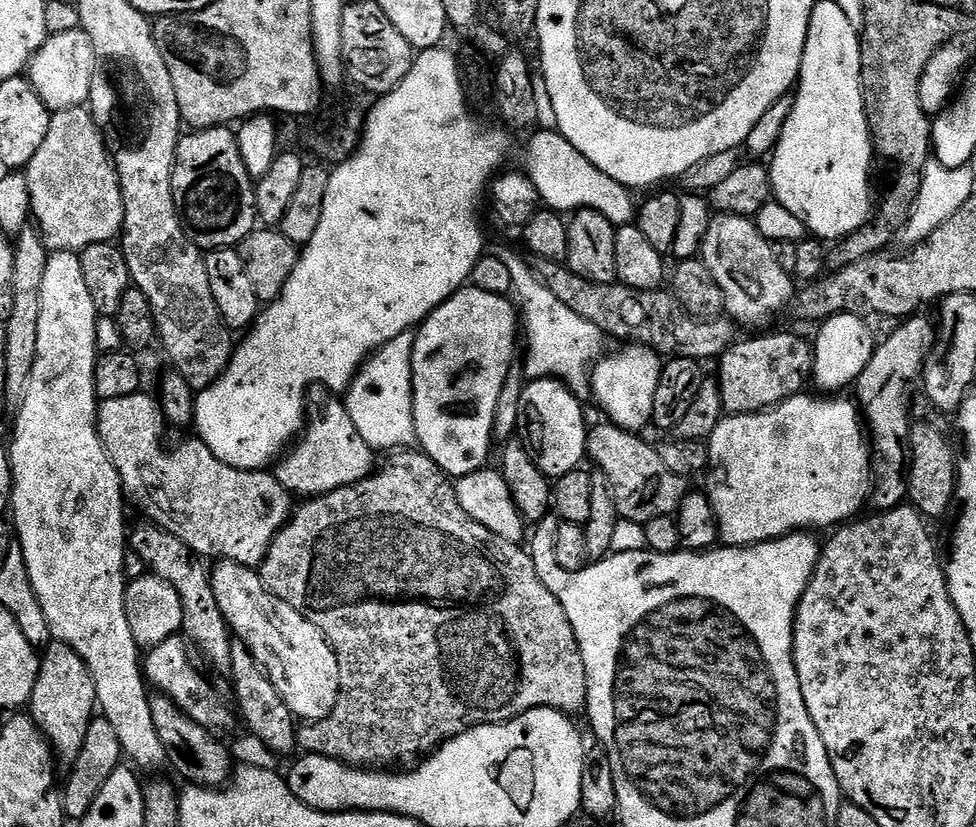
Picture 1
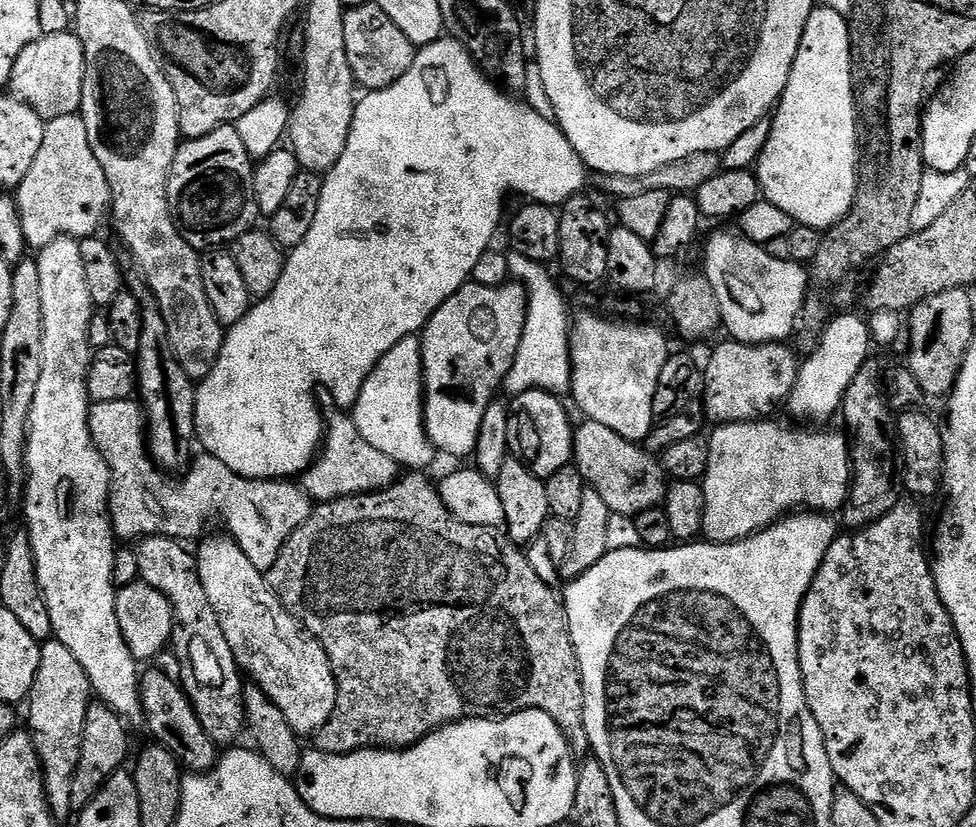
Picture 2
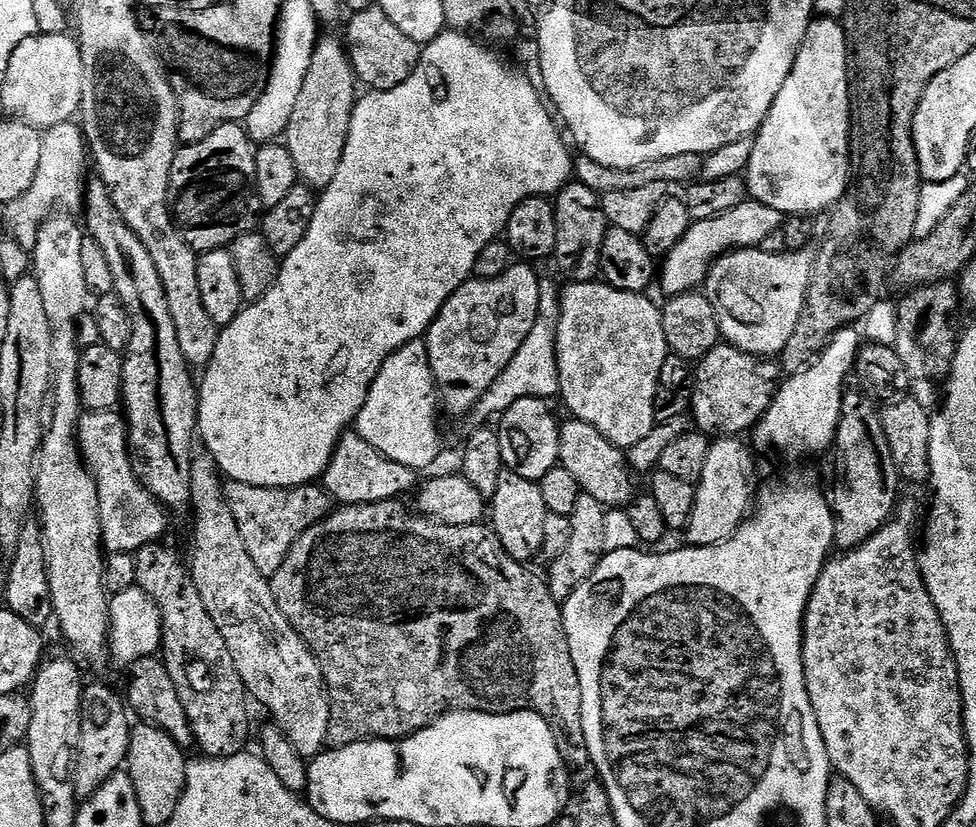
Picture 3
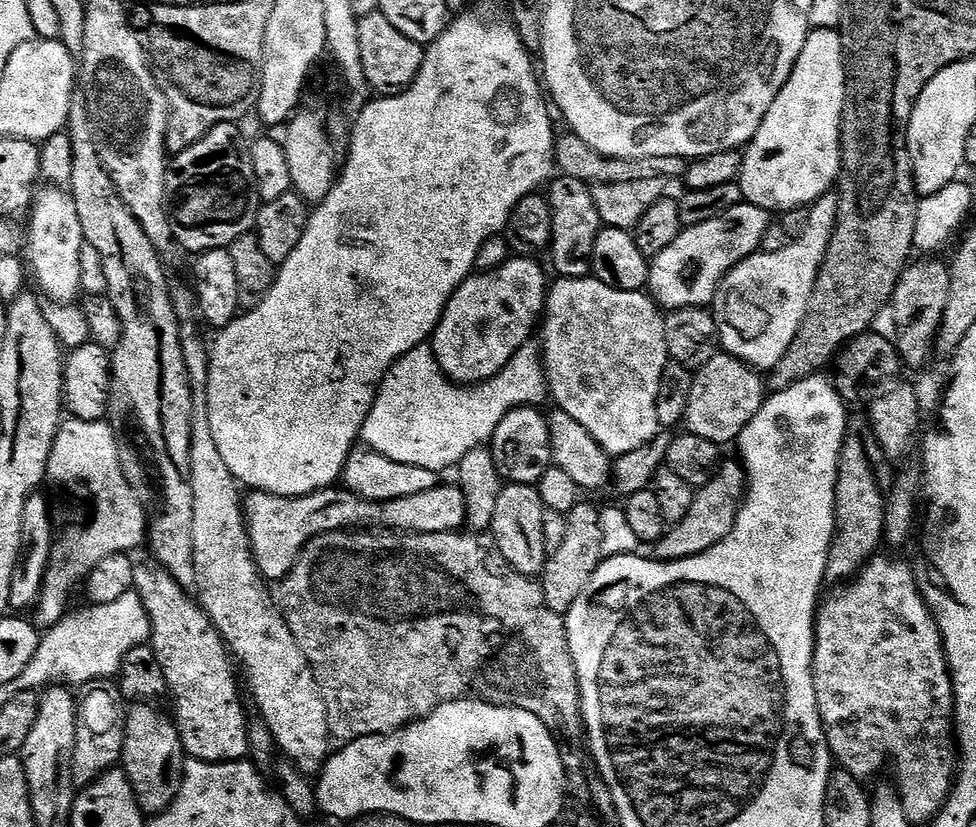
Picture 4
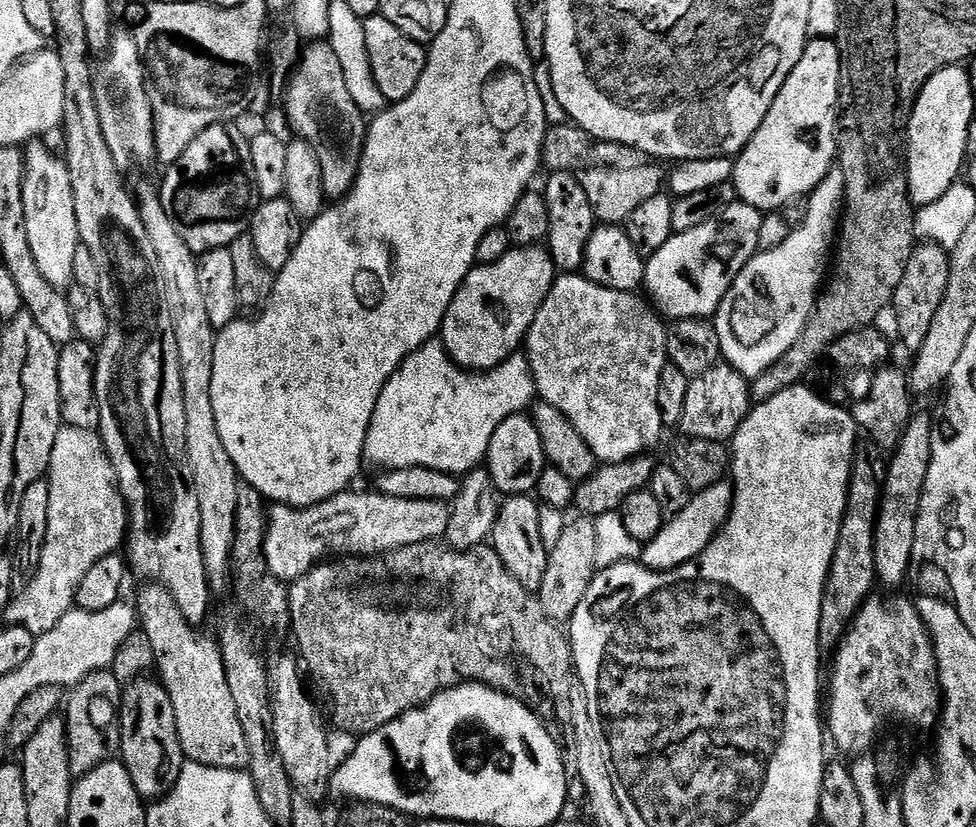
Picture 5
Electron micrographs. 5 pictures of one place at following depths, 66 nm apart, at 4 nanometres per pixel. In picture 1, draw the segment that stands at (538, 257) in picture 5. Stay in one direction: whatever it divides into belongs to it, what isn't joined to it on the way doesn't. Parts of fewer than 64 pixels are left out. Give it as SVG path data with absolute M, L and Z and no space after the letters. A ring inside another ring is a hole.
M465 286L454 293L449 300L442 302L442 306L435 308L426 317L424 323L415 329L416 341L412 347L412 409L414 410L414 426L416 427L416 444L419 451L431 458L441 472L449 478L459 478L466 474L479 472L489 463L488 455L494 449L492 426L494 424L494 406L498 406L498 394L502 394L502 386L508 377L508 371L514 367L512 360L516 356L516 320L518 324L518 308L508 296L486 294L486 290L478 290Z

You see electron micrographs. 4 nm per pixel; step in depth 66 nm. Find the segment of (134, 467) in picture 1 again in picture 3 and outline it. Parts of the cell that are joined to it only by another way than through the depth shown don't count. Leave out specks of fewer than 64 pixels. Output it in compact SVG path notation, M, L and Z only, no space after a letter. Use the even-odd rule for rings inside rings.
M116 410L111 412L85 411L76 427L76 443L80 446L80 454L84 457L88 471L96 478L98 498L100 499L100 527L103 547L109 553L131 552L135 554L142 546L157 543L163 537L160 535L168 528L169 513L153 492L142 483L134 470L132 454L128 450L128 425L123 415ZM232 482L227 485L226 495L238 528L242 530L242 542L246 542L250 558L254 558L254 566L269 578L282 566L294 542L298 542L310 526L328 517L334 508L332 497L316 482L297 488L263 488Z

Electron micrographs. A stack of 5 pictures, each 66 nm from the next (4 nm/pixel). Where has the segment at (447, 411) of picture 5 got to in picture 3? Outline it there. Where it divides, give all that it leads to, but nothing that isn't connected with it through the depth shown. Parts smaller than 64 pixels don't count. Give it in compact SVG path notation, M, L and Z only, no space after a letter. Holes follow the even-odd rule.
M547 278L540 281L540 316L534 322L534 330L518 346L518 354L502 370L502 374L486 390L486 394L477 402L474 412L475 415L499 417L514 402L522 402L522 398L538 398L539 400L551 401L559 397L560 382L558 380L558 358L556 357L556 317L560 307L560 297L558 288L555 288ZM423 339L402 346L378 370L374 386L366 398L366 406L358 414L354 430L370 446L374 446L386 458L402 462L402 466L423 470L440 456L440 428L436 425L438 389L430 370L428 346Z

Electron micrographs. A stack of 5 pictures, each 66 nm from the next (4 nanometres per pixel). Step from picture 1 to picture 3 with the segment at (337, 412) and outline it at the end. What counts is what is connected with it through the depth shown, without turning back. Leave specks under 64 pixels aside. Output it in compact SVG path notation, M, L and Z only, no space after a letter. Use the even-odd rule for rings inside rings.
M355 430L345 432L332 455L330 466L324 471L322 487L337 505L373 504L383 500L398 500L407 497L412 487L415 489L417 469L402 466L402 462L394 462L386 458L366 438L362 438Z

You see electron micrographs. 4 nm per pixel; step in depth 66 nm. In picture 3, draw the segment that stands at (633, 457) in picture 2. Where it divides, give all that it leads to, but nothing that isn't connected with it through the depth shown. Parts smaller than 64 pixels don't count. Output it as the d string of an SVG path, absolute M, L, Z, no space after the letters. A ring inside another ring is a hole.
M568 418L560 424L559 467L570 470L570 475L578 482L581 492L598 498L604 507L624 508L632 503L638 489L632 479L634 473L628 467L625 449L614 446L594 426L575 418Z

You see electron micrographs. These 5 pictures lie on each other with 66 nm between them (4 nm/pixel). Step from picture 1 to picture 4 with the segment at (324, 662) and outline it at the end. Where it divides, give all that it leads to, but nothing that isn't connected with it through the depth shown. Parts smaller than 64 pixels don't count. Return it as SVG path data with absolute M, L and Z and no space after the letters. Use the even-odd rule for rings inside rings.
M185 323L183 325L182 335L181 335L180 341L182 342L182 358L186 362L186 370L188 371L188 384L192 388L192 441L190 442L190 490L194 490L194 574L196 575L195 591L197 593L200 592L200 596L198 595L198 603L199 603L200 607L204 609L204 613L206 613L206 615L208 615L210 617L210 619L212 620L212 624L216 627L216 629L219 630L220 636L223 638L224 643L228 645L229 653L231 653L231 655L233 657L235 657L235 659L238 661L239 667L242 669L242 672L243 672L242 667L244 667L244 672L245 672L246 675L248 675L248 682L252 686L252 694L256 698L256 708L257 708L258 711L261 712L262 715L264 715L264 716L261 716L262 717L262 723L264 723L265 726L268 727L268 729L270 730L270 734L272 735L272 737L274 737L276 739L277 749L279 749L279 751L281 753L283 753L283 755L284 755L284 752L285 752L286 755L284 755L284 756L286 757L286 760L289 763L291 763L294 767L296 767L300 772L303 772L304 775L306 775L307 777L312 778L312 777L315 777L319 772L321 772L321 770L323 770L324 764L325 764L325 762L328 761L328 757L330 755L330 747L328 748L328 744L330 745L330 733L328 731L328 711L326 710L326 702L324 701L324 699L322 698L322 694L318 690L318 682L314 678L314 670L310 666L310 662L306 662L306 654L302 654L302 646L298 646L298 642L294 638L294 634L290 634L290 626L288 625L287 622L284 621L284 613L283 613L283 611L281 611L281 609L278 607L277 601L274 599L273 593L272 593L272 596L271 596L271 594L268 593L267 590L263 588L263 586L265 587L266 581L265 581L264 577L261 576L261 574L260 574L260 567L256 565L255 556L252 555L252 543L250 542L250 538L248 537L248 525L247 525L247 523L245 521L245 518L244 518L244 506L243 506L243 503L242 503L242 488L241 488L241 485L234 478L234 474L230 474L230 466L226 466L226 462L222 458L222 453L220 453L220 451L218 451L218 445L214 443L214 434L212 433L212 431L210 431L210 414L208 413L208 375L210 374L210 348L209 348L209 345L207 343L204 345L203 342L200 341L198 337L196 337L196 328L195 328L195 326L192 325L192 324L187 324L187 323Z

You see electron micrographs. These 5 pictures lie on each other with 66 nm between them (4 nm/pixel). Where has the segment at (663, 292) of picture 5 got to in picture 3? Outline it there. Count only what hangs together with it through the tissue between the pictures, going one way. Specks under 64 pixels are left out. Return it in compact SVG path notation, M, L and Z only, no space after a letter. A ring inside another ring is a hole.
M749 198L742 202L742 206L726 210L726 214L695 221L686 230L686 238L682 238L682 242L664 257L658 272L658 284L668 291L669 297L697 291L707 281L708 271L721 256L741 248L759 248L762 238L780 231L785 219L783 212Z

